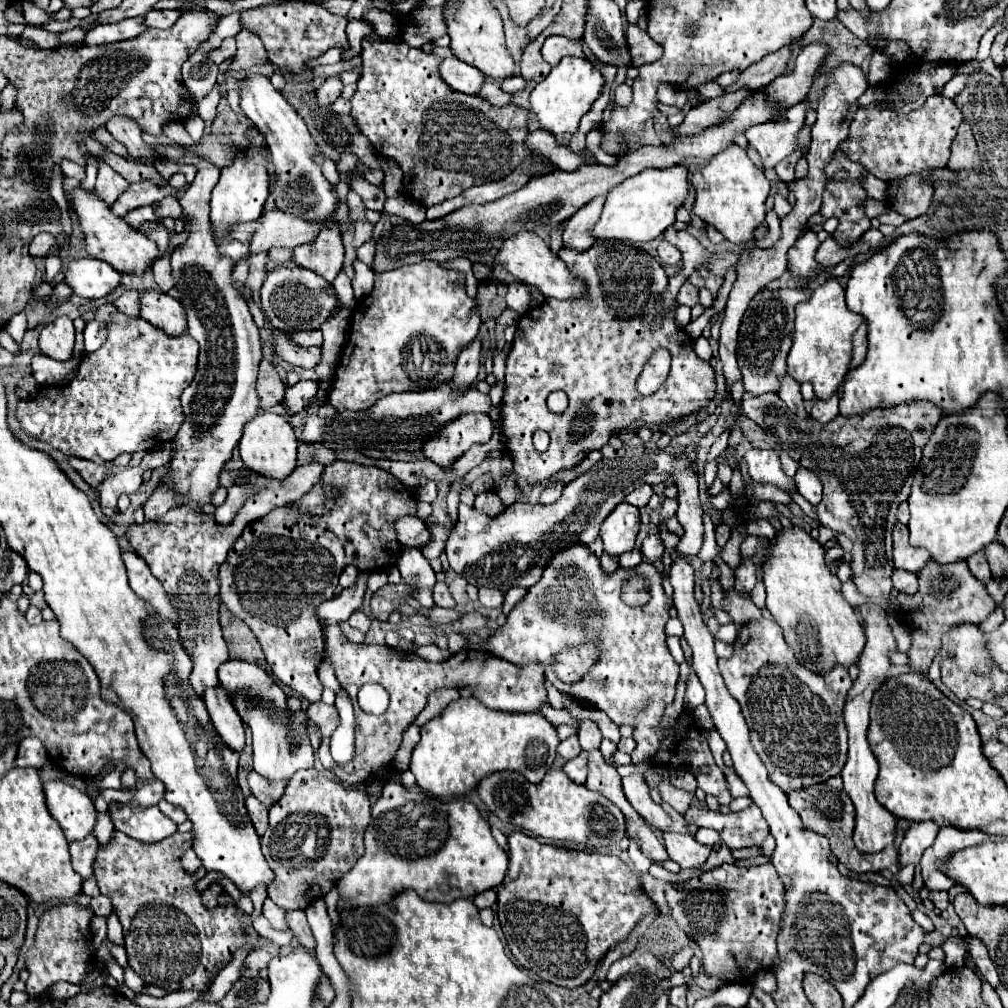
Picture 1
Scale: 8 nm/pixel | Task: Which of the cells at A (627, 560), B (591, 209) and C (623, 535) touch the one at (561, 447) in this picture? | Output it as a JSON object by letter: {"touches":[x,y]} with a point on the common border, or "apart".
{"A":"apart","B":{"touches":[577,251]},"C":"apart"}

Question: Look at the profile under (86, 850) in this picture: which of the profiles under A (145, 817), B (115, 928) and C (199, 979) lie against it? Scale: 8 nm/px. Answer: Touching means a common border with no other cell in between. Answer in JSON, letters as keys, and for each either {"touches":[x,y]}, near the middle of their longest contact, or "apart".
{"A":"apart","B":"apart","C":{"touches":[94,860]}}

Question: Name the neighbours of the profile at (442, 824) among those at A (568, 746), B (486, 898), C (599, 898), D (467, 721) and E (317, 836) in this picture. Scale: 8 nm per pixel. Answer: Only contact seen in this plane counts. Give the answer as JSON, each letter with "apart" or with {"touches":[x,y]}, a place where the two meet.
{"A":"apart","B":{"touches":[483,890]},"C":{"touches":[506,871]},"D":{"touches":[436,796]},"E":{"touches":[363,844]}}

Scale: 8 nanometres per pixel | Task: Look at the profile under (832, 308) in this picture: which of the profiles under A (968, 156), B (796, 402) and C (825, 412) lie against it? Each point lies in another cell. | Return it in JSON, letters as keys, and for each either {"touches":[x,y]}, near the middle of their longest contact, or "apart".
{"A":"apart","B":{"touches":[794,378]},"C":{"touches":[826,398]}}

